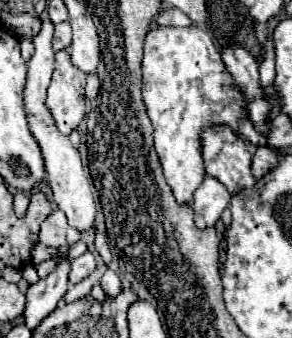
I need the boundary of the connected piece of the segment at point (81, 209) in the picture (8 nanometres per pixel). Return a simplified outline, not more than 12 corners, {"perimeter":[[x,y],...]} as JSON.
{"perimeter":[[53,23],[33,39],[25,89],[29,131],[71,227],[95,225],[91,183],[79,151],[53,127]]}

